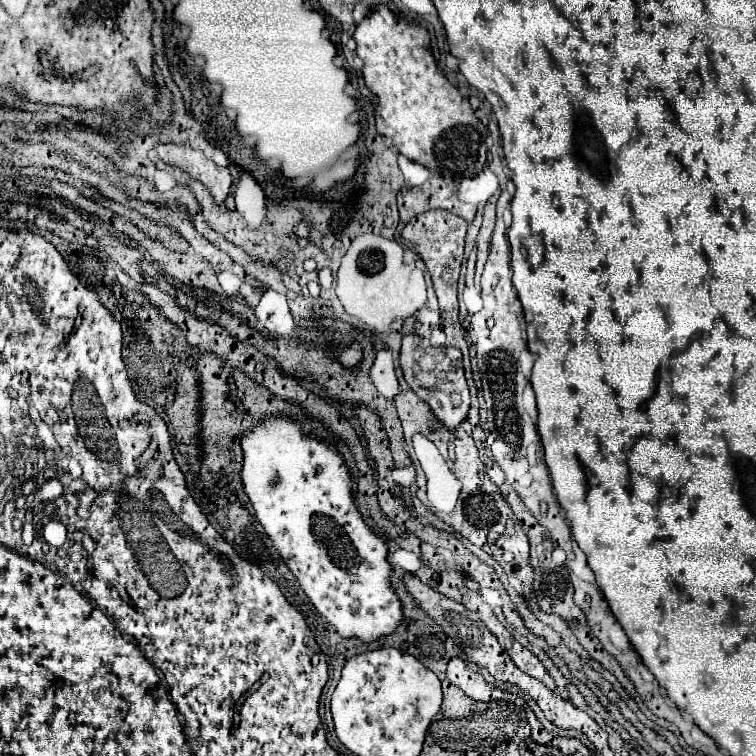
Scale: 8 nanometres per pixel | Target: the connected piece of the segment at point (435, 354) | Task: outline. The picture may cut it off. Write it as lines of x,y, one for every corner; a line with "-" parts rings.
410,332
402,338
398,362
408,386
416,392
418,398
430,404
436,418
442,420
448,430
454,430
458,424
466,420
470,410
470,392
464,378
462,352
458,348
432,346
426,338

